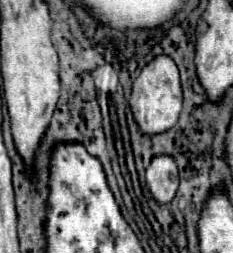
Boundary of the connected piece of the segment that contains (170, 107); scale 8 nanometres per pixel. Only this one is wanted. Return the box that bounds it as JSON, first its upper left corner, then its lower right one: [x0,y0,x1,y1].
[130,55,182,135]

